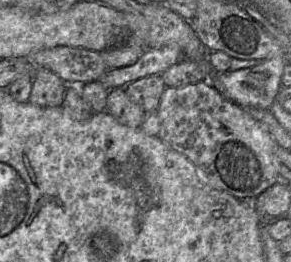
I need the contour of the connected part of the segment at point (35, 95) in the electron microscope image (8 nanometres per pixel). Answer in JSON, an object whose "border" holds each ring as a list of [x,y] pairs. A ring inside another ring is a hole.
{"border":[[[36,67],[29,102],[41,107],[60,107],[68,85],[50,69]]]}

